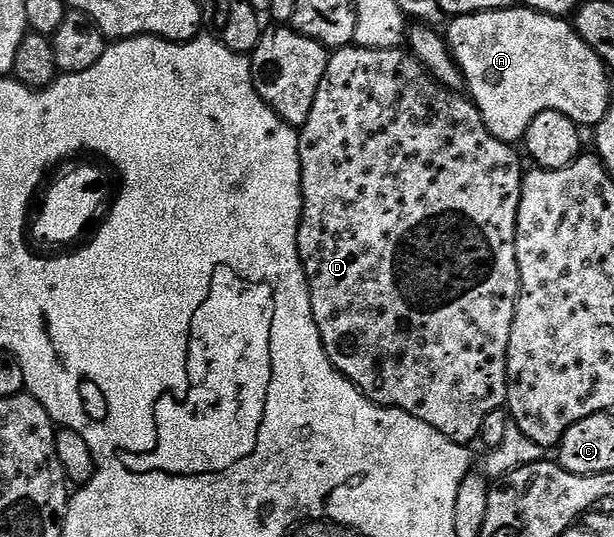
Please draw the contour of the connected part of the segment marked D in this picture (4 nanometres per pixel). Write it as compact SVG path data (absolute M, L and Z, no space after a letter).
M352 46L340 48L330 53L325 78L321 78L321 86L317 86L317 98L313 98L313 110L309 110L309 118L299 132L299 153L301 154L301 194L303 195L303 217L299 219L299 257L307 275L309 298L313 318L317 322L317 330L321 334L321 342L325 346L325 354L329 354L329 362L346 379L352 380L362 392L375 404L383 408L396 408L405 414L413 414L413 418L421 418L421 422L429 422L433 430L441 430L445 438L464 446L479 440L481 426L485 426L485 418L493 414L493 410L504 407L507 403L507 355L509 354L509 334L513 330L515 307L519 301L519 267L515 253L515 231L517 230L517 210L521 202L525 167L512 145L493 138L493 134L485 126L477 106L466 95L445 88L416 56L403 48L361 48Z

